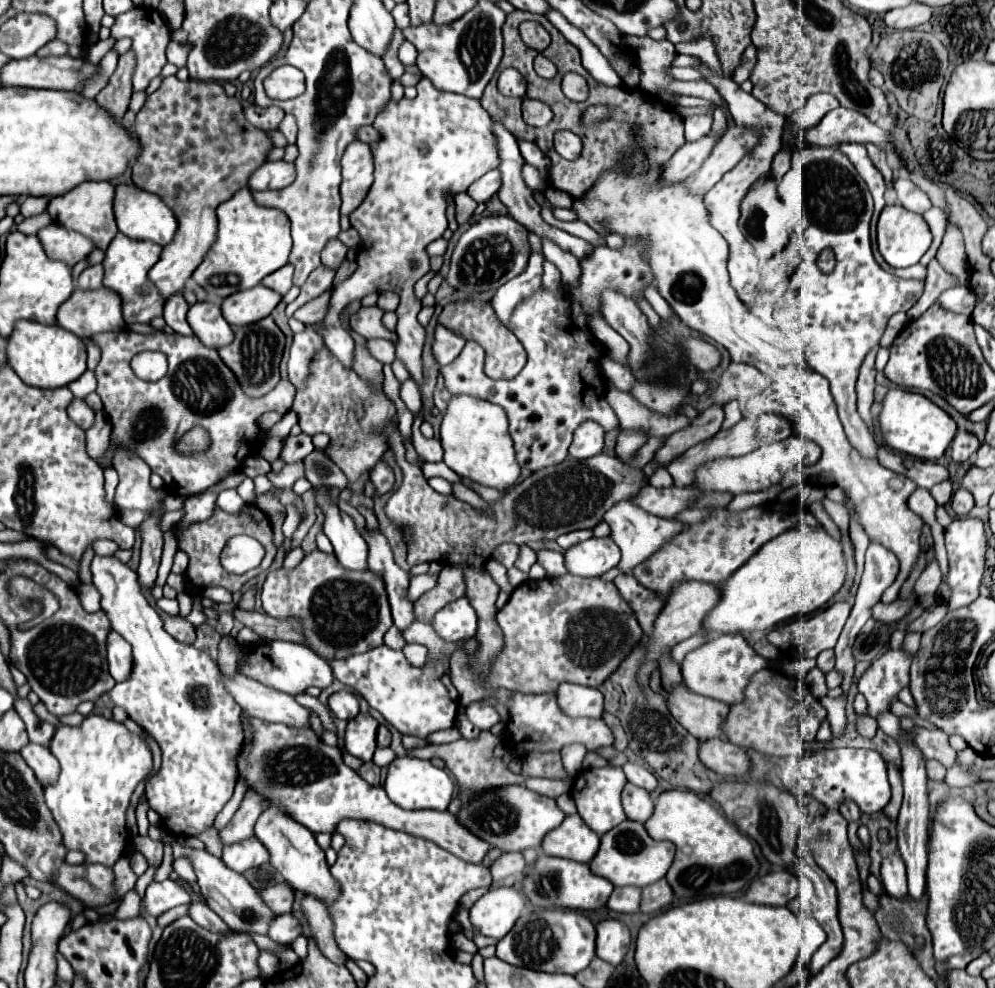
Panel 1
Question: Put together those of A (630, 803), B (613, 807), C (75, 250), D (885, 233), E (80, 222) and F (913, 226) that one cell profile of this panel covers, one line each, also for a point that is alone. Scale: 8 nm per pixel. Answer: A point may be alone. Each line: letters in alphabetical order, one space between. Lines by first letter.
A
B
C
D F
E

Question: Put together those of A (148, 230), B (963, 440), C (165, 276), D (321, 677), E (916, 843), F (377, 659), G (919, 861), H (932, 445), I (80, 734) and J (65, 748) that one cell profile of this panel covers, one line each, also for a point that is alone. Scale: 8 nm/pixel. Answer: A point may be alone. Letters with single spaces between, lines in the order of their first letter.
A
B
C
D
E G
F
H
I J

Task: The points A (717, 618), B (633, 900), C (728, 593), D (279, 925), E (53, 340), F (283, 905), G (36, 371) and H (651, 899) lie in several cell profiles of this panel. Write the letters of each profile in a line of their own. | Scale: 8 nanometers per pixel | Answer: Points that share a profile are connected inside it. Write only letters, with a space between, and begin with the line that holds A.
A C
B
D
E G
F
H

